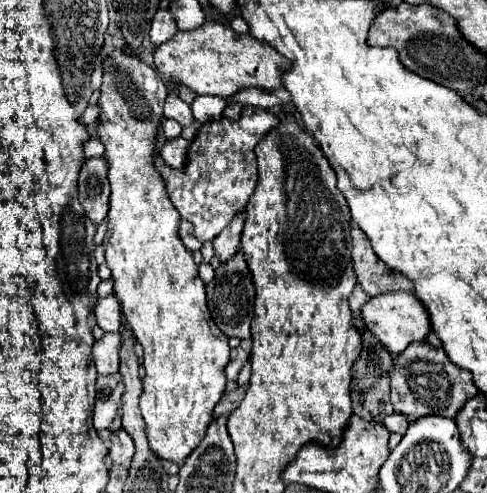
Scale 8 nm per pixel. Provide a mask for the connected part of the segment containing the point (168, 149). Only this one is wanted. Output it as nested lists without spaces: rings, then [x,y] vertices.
[[[178,136],[176,140],[170,140],[162,146],[160,156],[166,166],[174,170],[182,170],[186,166],[186,150],[188,150],[188,142],[182,136]]]

